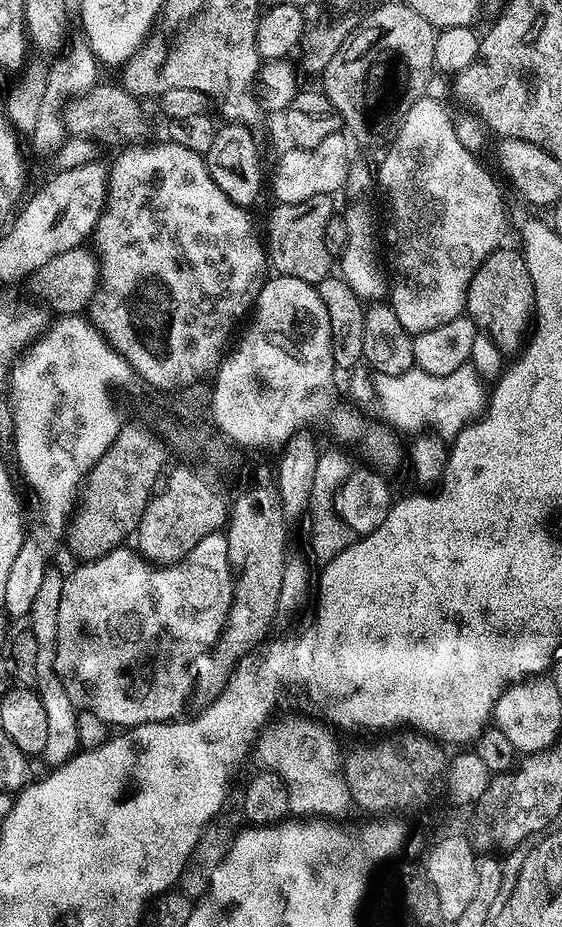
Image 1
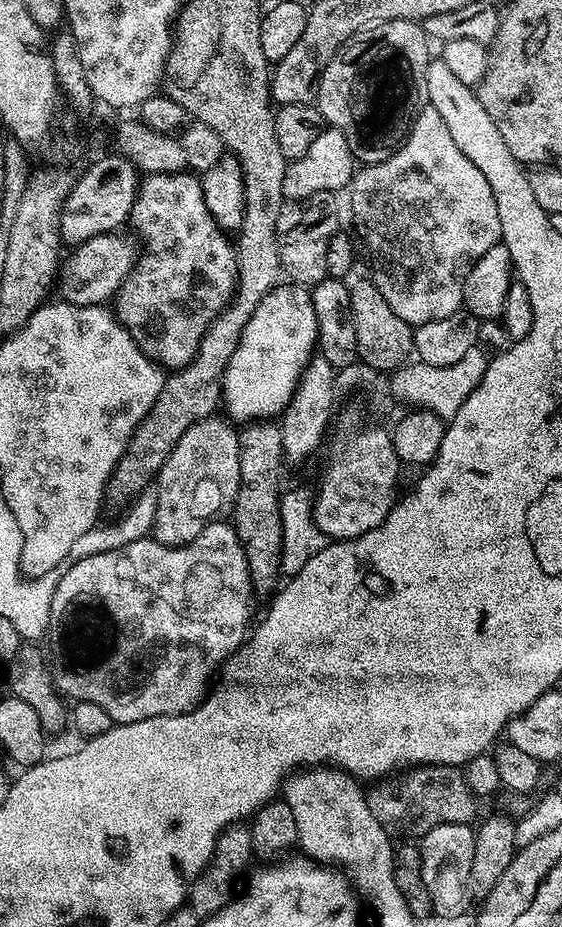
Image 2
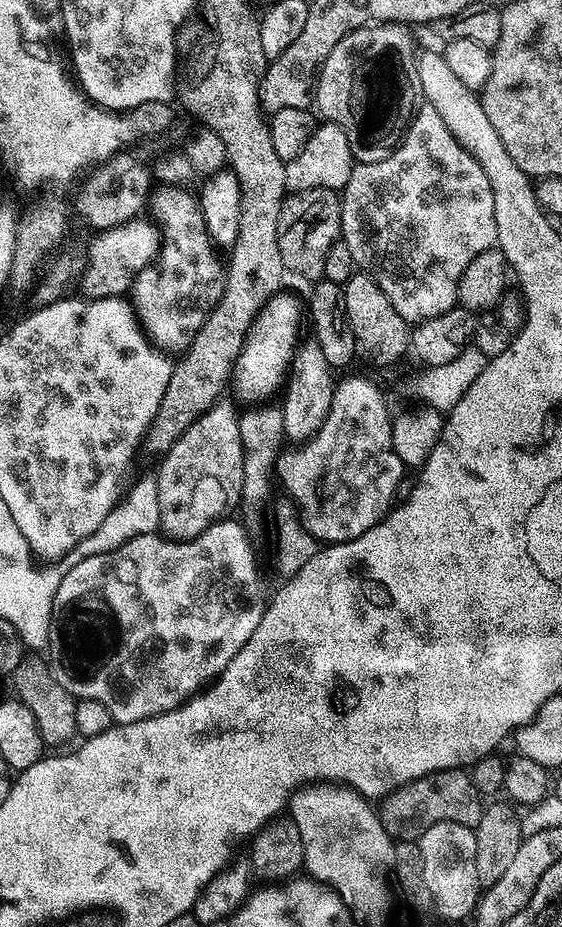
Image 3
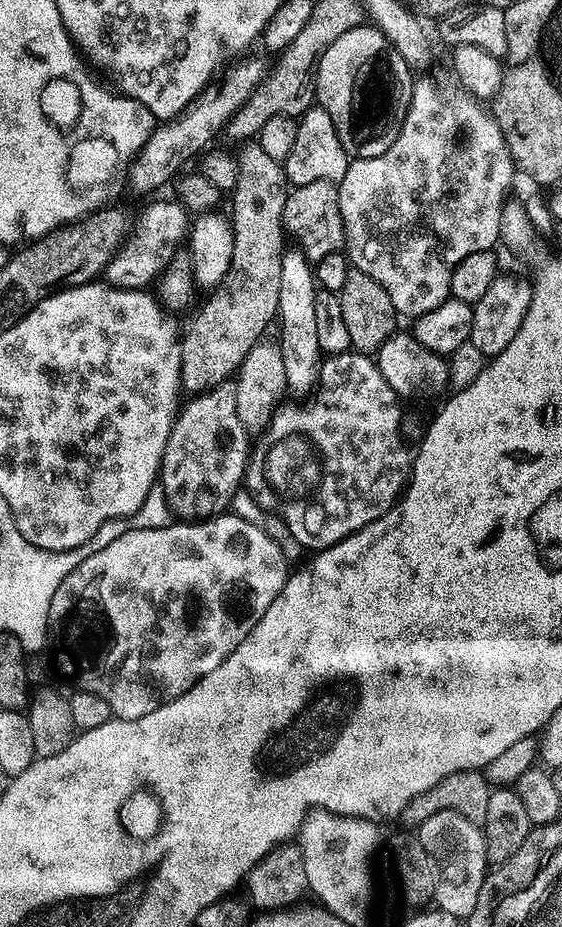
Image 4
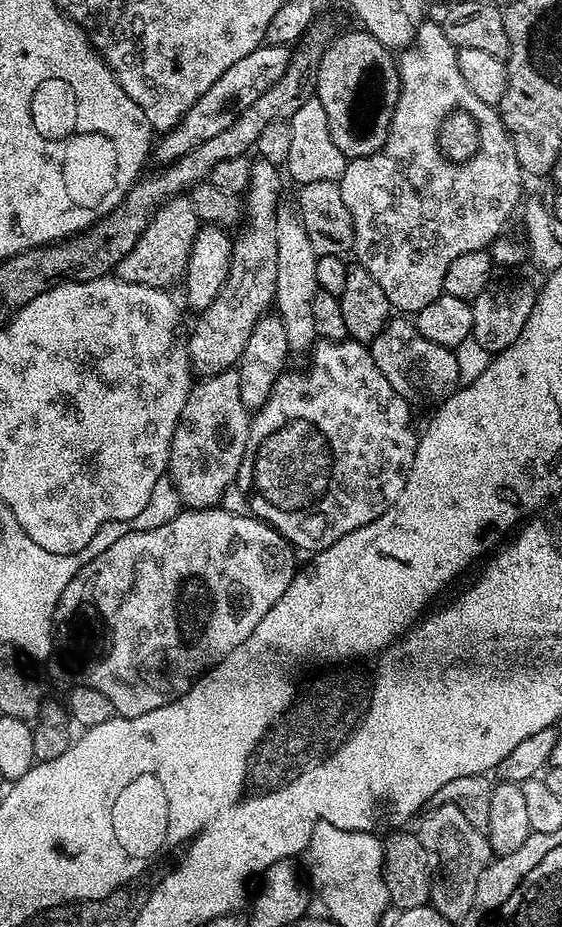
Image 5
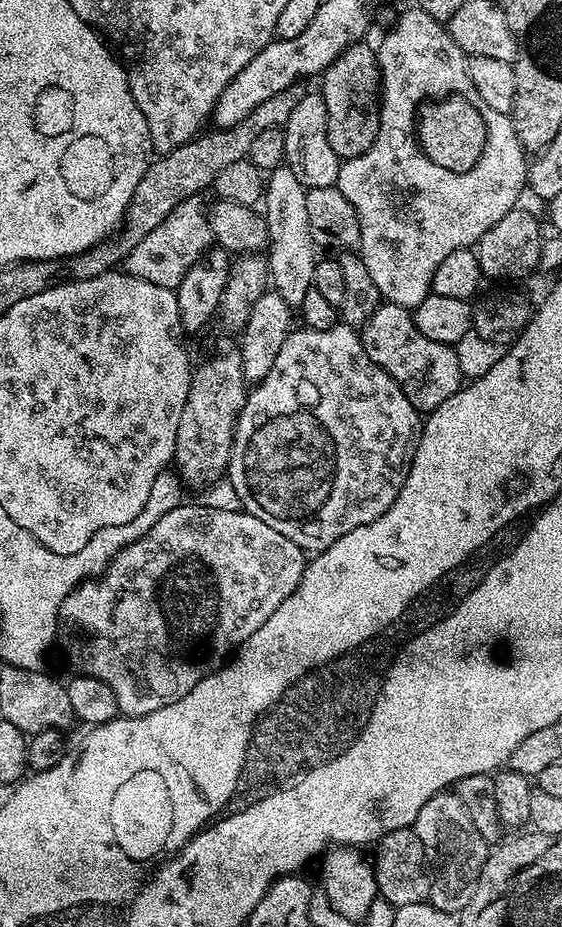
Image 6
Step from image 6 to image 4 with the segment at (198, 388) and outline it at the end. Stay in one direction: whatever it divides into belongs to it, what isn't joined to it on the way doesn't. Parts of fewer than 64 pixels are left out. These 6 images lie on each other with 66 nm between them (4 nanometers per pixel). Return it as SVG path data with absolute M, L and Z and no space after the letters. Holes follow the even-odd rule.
M225 382L214 386L209 392L203 392L195 395L188 405L179 409L178 415L172 425L172 432L168 435L168 441L166 442L166 450L162 454L162 462L160 463L160 474L158 477L158 483L164 487L164 493L166 494L166 502L173 515L173 517L179 518L184 522L195 522L197 520L207 520L217 514L223 513L225 509L232 503L232 496L242 488L245 483L245 469L248 466L248 458L250 455L250 436L245 432L242 422L238 422L238 398L236 397L236 385L232 382Z

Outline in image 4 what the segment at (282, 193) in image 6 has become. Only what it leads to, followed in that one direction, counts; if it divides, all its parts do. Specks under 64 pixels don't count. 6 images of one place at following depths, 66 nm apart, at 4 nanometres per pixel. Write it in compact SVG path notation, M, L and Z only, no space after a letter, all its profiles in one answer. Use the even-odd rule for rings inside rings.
M299 250L285 251L282 258L282 286L278 286L278 325L280 353L286 366L286 382L291 395L304 396L317 387L320 378L322 353L318 346L314 298L318 291L313 265Z

